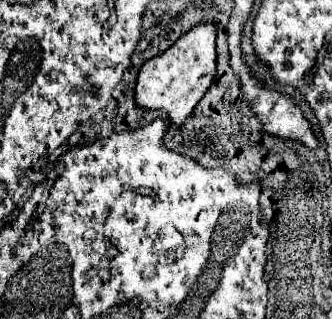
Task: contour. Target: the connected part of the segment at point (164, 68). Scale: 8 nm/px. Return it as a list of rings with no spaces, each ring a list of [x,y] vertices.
[[[199,23],[197,27],[189,29],[181,35],[167,51],[159,53],[157,57],[149,59],[139,73],[135,99],[137,105],[145,109],[163,109],[169,113],[171,123],[181,127],[199,103],[199,99],[207,93],[217,73],[217,25],[215,23]]]

